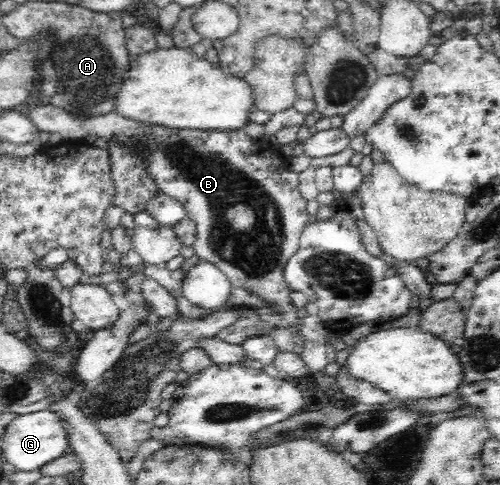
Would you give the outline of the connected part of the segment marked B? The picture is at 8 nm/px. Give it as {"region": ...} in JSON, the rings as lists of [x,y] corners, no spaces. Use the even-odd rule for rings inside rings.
{"region":[[[36,103],[35,107],[32,107],[28,111],[27,118],[31,121],[37,131],[46,131],[46,133],[58,132],[62,136],[64,141],[71,140],[82,140],[84,137],[88,139],[93,139],[97,137],[104,137],[107,141],[110,141],[114,136],[120,142],[136,142],[144,152],[146,152],[146,164],[150,168],[150,176],[156,180],[156,184],[160,188],[161,193],[172,197],[179,201],[179,203],[187,210],[188,218],[194,221],[197,226],[197,241],[193,246],[194,253],[198,255],[198,258],[204,262],[208,262],[216,268],[220,269],[226,275],[226,278],[231,282],[232,287],[241,287],[253,295],[257,295],[261,299],[264,299],[266,303],[266,308],[269,313],[277,313],[284,319],[291,327],[296,329],[304,344],[304,351],[302,351],[301,358],[306,365],[309,373],[324,373],[326,371],[326,365],[330,363],[326,358],[326,336],[329,331],[326,329],[324,321],[319,316],[319,314],[309,314],[305,317],[298,317],[296,314],[296,308],[292,305],[292,300],[289,297],[290,291],[288,289],[288,284],[284,281],[284,267],[286,263],[290,260],[290,257],[296,253],[299,249],[299,243],[301,239],[301,234],[304,229],[310,224],[310,217],[307,211],[307,200],[304,199],[300,190],[298,189],[298,173],[291,172],[288,170],[290,167],[290,158],[288,158],[282,150],[279,149],[277,145],[270,144],[264,138],[260,138],[258,141],[250,139],[243,129],[238,129],[238,131],[228,131],[228,133],[221,133],[221,131],[198,131],[194,129],[171,129],[170,127],[151,125],[144,122],[139,122],[134,119],[128,119],[116,112],[108,113],[108,115],[98,115],[98,117],[92,117],[92,119],[78,119],[73,117],[71,113],[67,113],[62,109],[54,107],[52,104]]]}

